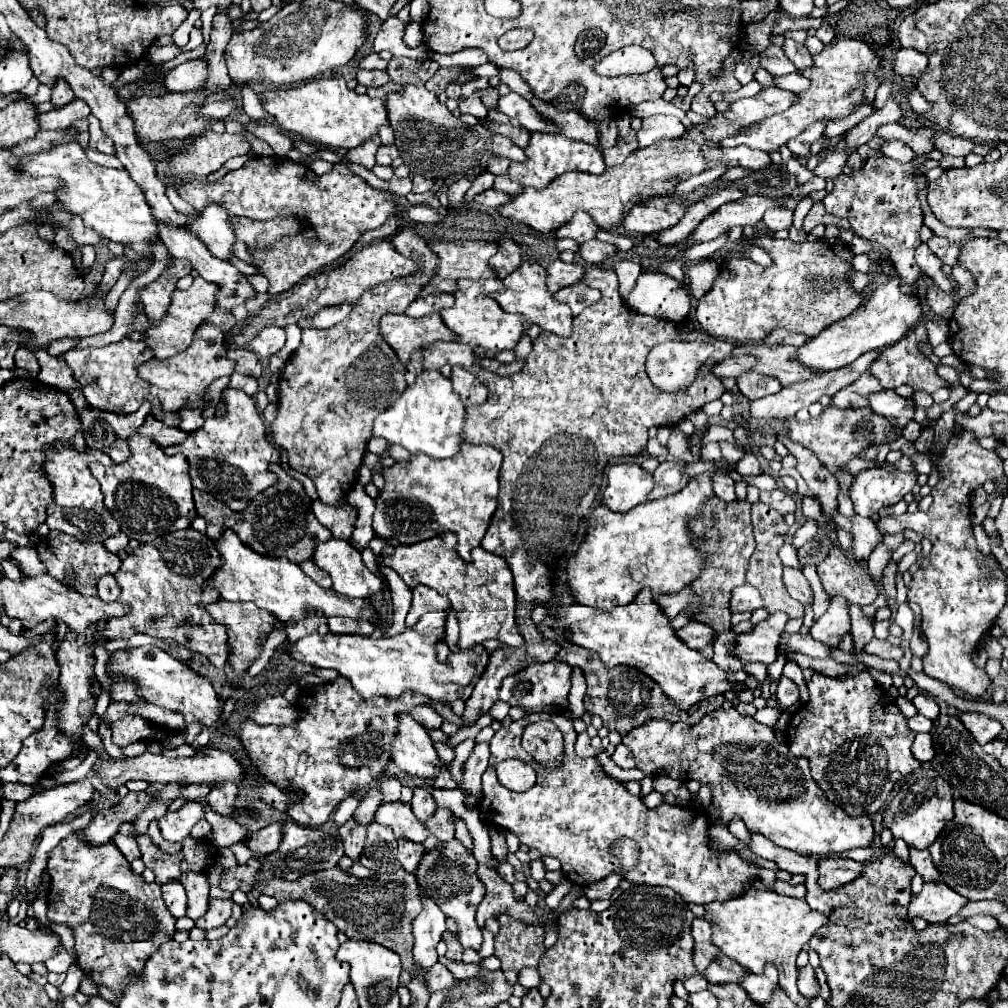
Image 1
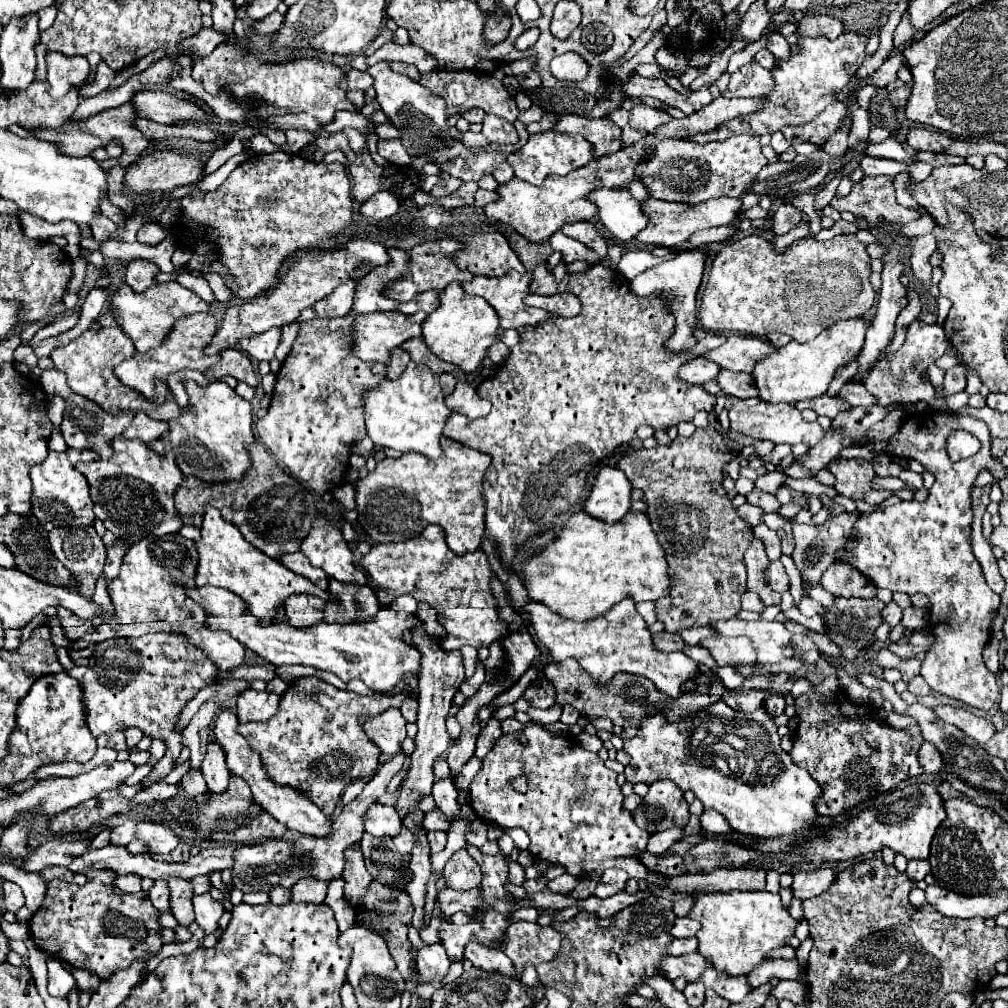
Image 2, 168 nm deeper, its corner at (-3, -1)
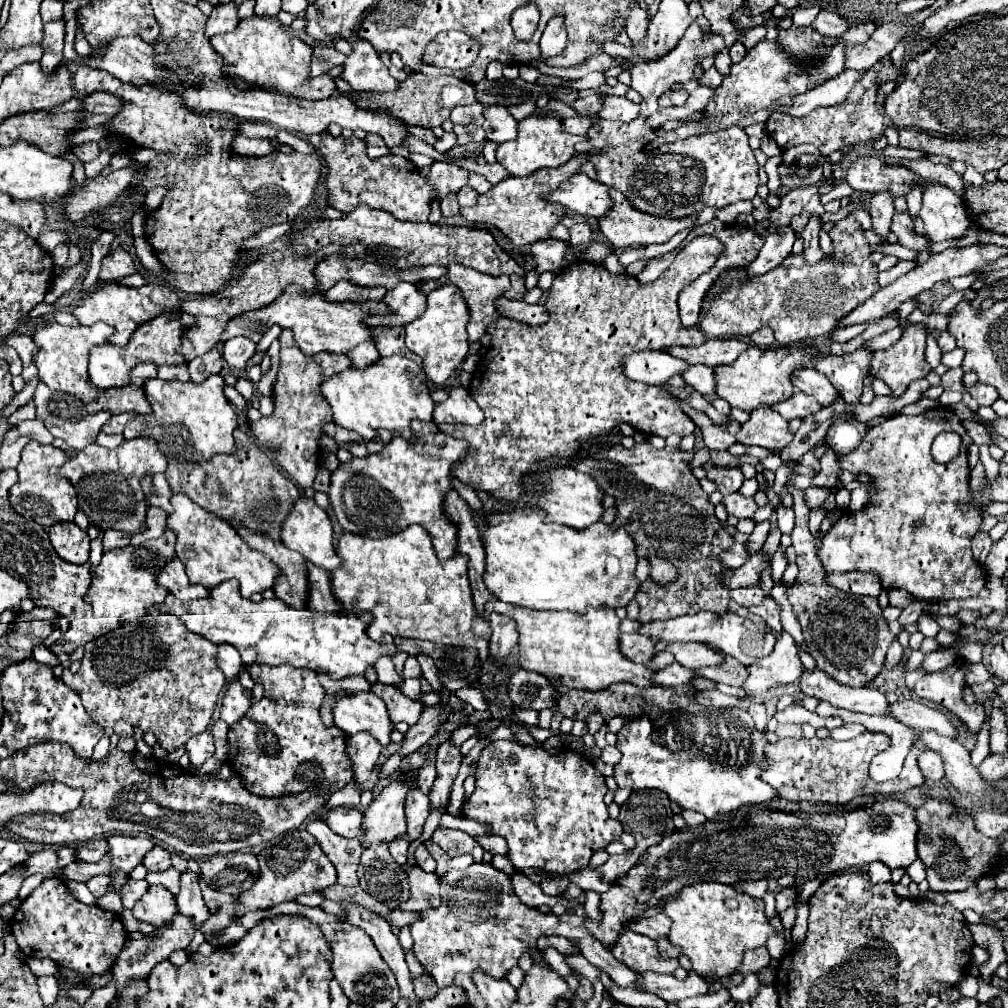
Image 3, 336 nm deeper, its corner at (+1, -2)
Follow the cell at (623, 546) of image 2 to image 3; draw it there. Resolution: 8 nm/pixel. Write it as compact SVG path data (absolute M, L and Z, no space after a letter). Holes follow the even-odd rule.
M518 508L506 512L482 512L488 522L482 544L486 550L484 584L500 602L510 602L532 610L568 610L586 614L586 608L626 606L636 590L636 552L634 540L626 530L612 530L596 522L586 530L574 530L544 522L536 508Z

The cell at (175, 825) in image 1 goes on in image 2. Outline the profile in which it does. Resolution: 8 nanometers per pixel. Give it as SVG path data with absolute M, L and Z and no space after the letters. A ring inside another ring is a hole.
M150 819L138 823L136 837L148 843L150 853L170 853L180 843L180 837L170 827L158 821L150 821Z

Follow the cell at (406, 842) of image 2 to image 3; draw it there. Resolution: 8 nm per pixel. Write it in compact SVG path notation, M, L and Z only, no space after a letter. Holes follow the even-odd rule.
M404 834L402 838L396 838L394 842L388 844L390 846L390 854L398 864L406 864L408 862L408 846L410 846L410 838Z

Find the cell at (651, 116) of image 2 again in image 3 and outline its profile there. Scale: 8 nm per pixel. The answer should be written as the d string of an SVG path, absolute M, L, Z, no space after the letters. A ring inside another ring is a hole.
M608 96L608 98L602 98L602 108L600 108L598 116L604 118L604 120L630 122L630 120L638 118L638 110L640 110L640 106L634 104L634 102L630 102L628 98Z

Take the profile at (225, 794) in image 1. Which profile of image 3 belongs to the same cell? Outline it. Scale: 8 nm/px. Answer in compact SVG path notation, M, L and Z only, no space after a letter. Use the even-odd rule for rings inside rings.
M210 732L196 734L196 738L190 738L186 742L186 752L190 754L190 762L200 768L212 754L214 754L214 740Z

